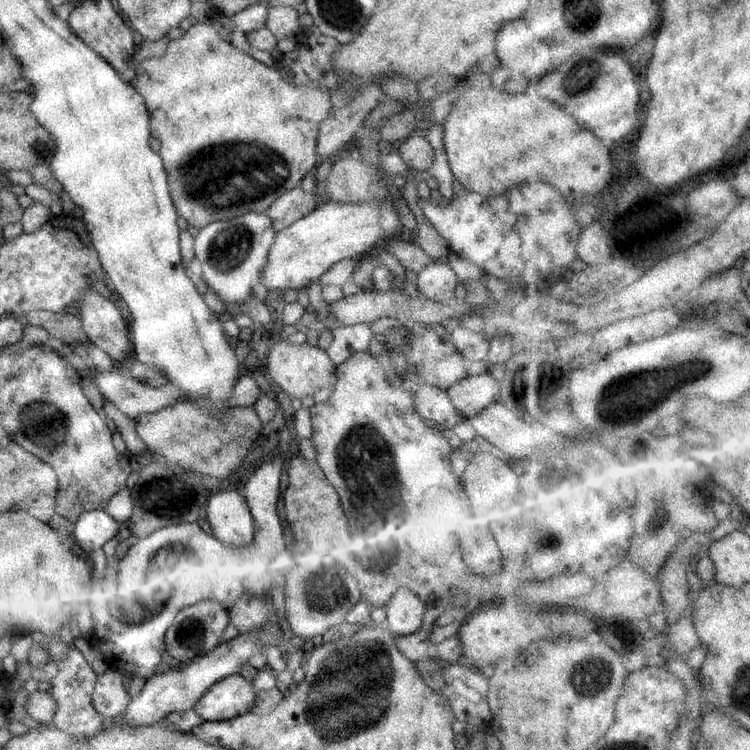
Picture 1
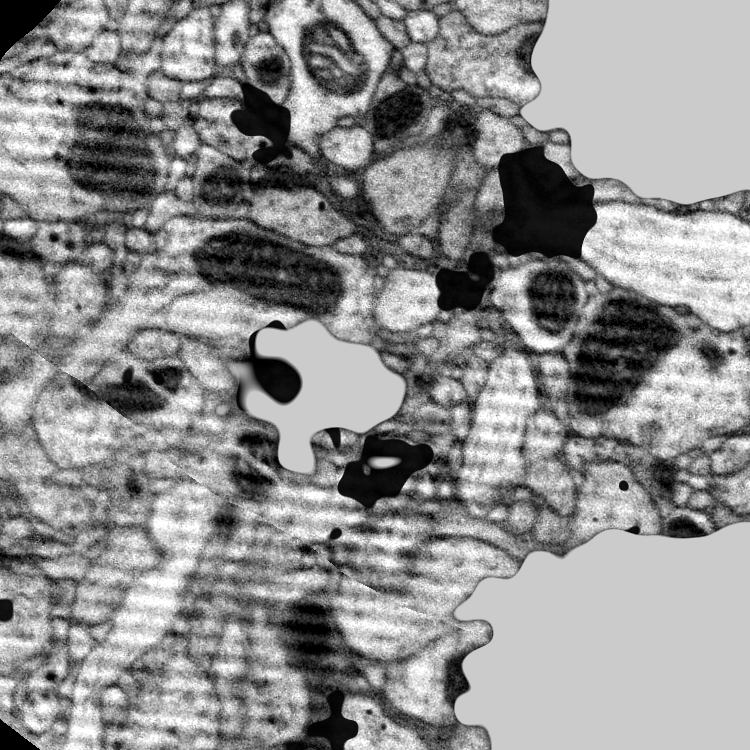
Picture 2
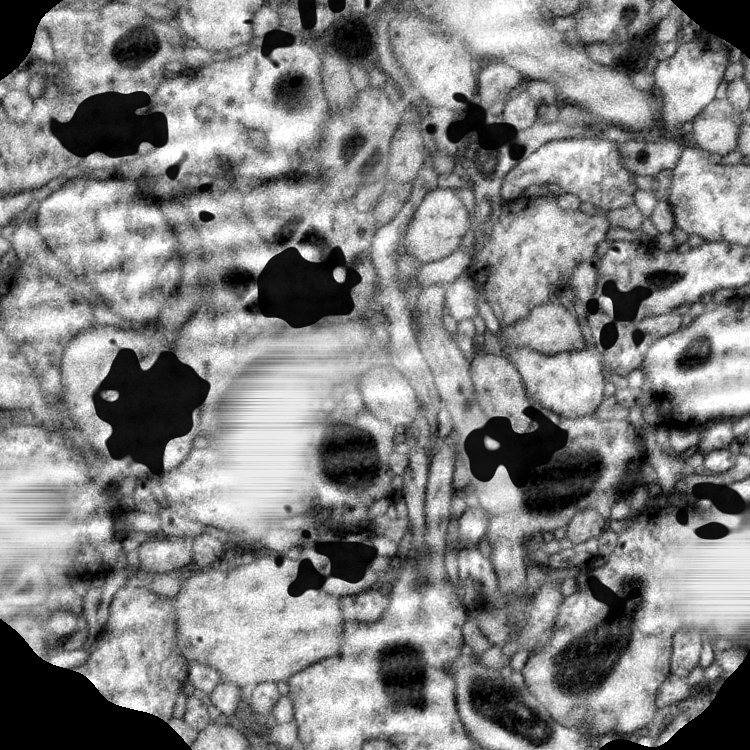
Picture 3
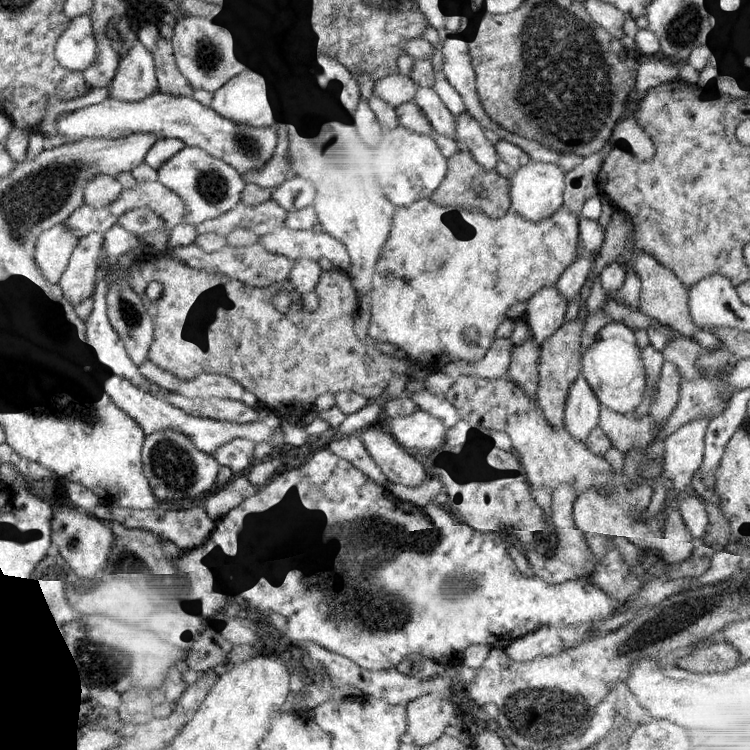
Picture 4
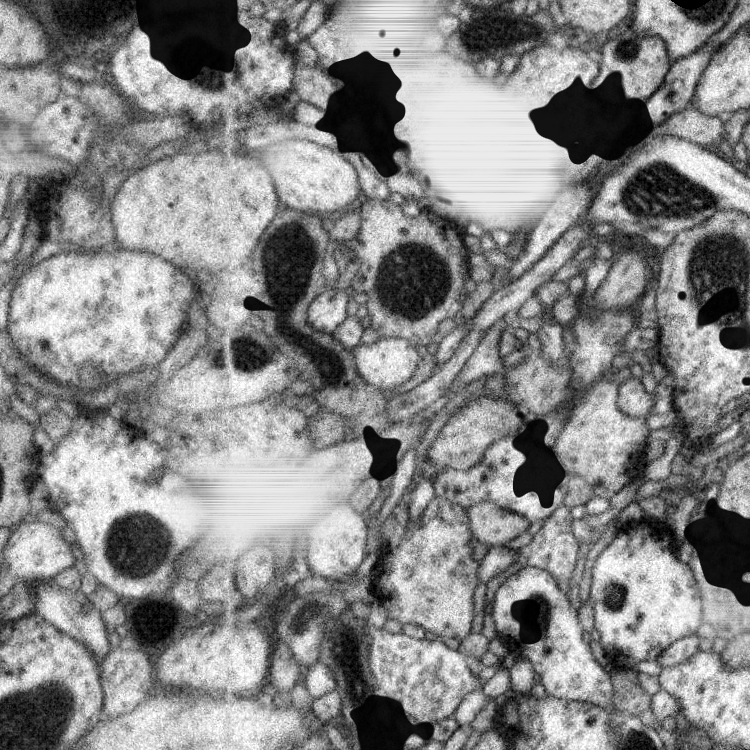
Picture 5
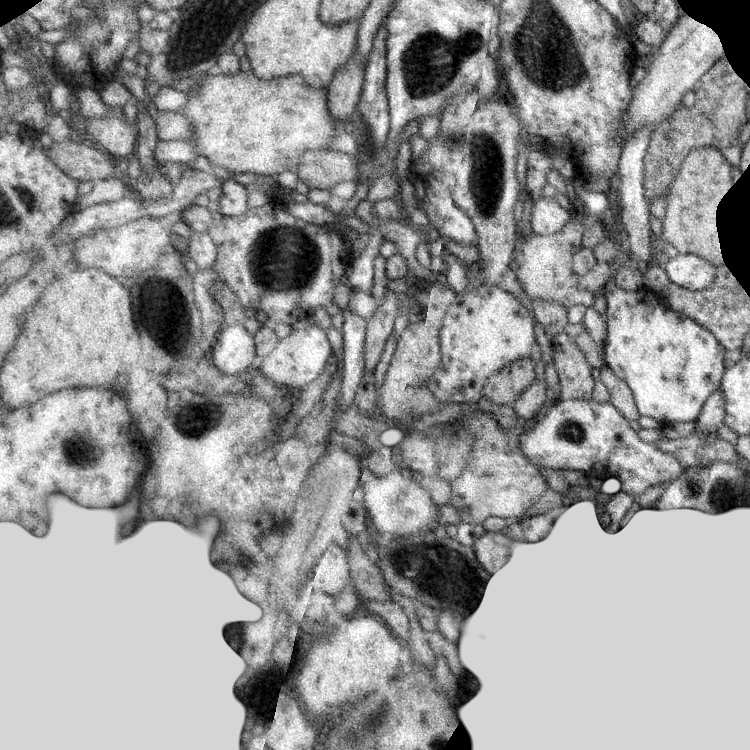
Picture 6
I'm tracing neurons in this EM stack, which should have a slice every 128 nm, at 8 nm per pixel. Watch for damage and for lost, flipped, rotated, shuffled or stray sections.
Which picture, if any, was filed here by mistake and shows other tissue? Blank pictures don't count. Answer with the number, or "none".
4

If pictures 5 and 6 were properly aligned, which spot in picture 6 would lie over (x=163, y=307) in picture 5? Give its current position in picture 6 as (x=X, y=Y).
(x=96, y=435)

